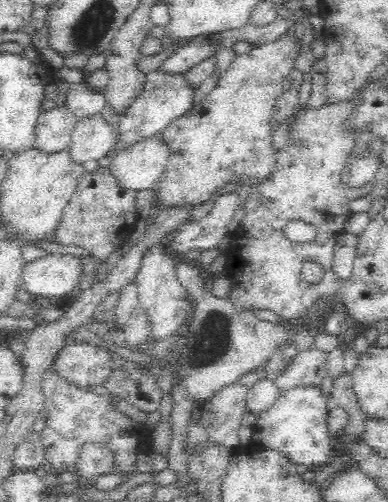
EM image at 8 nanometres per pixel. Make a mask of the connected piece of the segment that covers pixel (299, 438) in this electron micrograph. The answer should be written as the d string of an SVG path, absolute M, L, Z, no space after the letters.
M295 387L279 392L275 402L259 413L252 425L252 442L267 450L278 450L296 465L306 465L309 469L320 468L335 453L332 436L326 432L326 403L320 387Z

